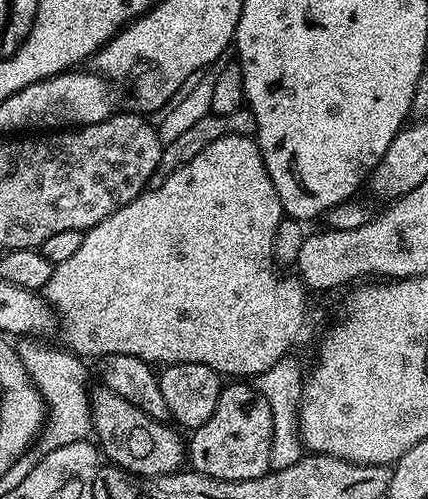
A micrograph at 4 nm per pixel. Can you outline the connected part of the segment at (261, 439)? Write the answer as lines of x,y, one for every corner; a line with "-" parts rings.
231,380
217,396
213,416
193,431
189,438
190,469
217,480
257,480
271,469
269,448
273,440
273,412
254,385
247,380

